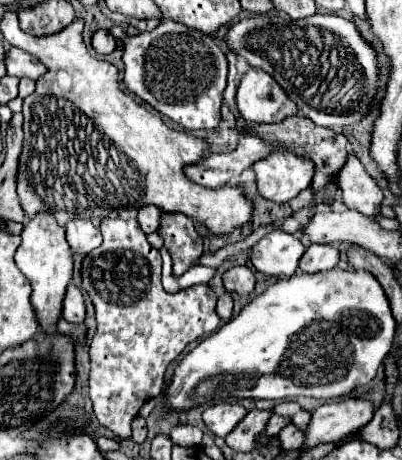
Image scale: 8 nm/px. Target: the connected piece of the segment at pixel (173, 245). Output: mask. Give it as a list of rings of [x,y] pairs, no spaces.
[[[161,213],[161,227],[157,229],[165,249],[173,259],[173,273],[183,275],[203,255],[203,239],[193,227],[193,221],[181,213]]]

